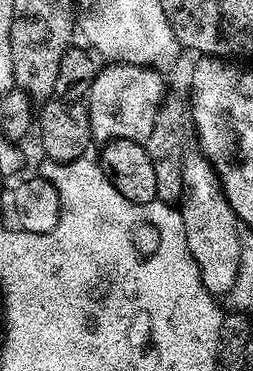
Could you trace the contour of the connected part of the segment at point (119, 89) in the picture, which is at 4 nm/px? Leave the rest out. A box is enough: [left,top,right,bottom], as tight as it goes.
[86,63,166,142]

